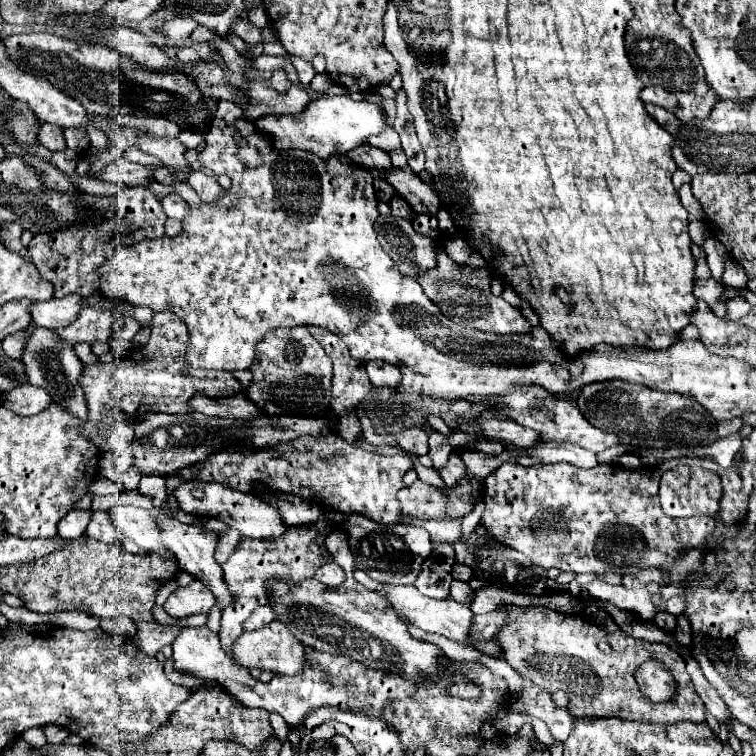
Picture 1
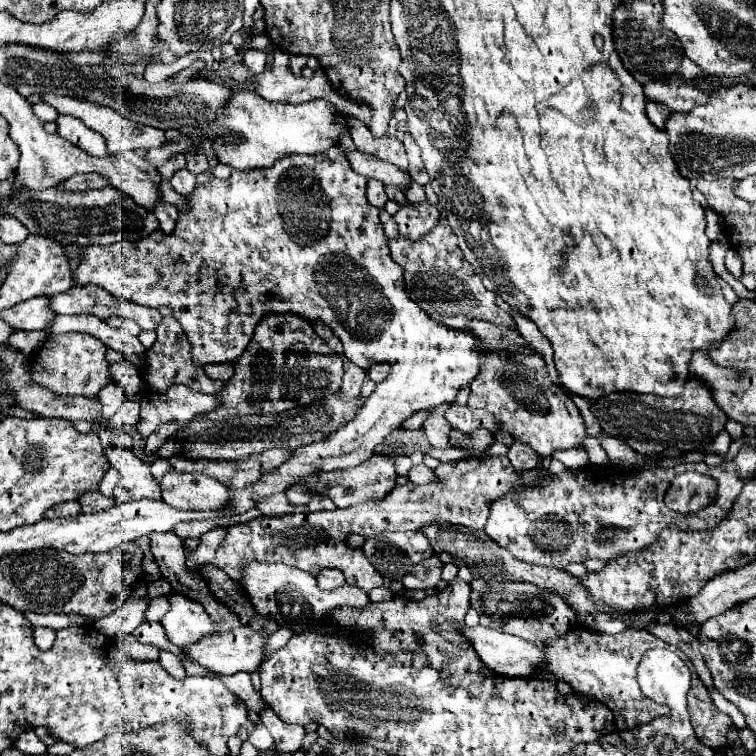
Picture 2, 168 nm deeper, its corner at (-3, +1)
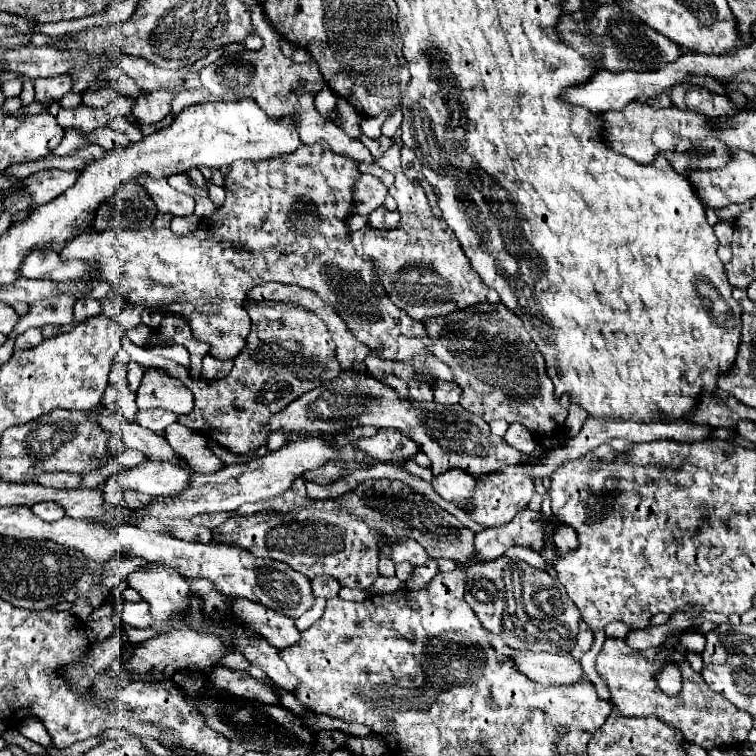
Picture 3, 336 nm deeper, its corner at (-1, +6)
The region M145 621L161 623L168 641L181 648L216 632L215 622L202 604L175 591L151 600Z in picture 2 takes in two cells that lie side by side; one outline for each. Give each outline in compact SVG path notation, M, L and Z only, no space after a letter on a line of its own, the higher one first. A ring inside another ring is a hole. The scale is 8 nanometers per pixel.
M170 591L151 600L148 610L146 610L145 621L161 623L164 614L170 611L171 605L169 603L169 598L174 594L175 591Z
M182 593L169 598L170 611L161 619L168 641L178 647L192 646L201 638L215 634L215 622L202 604Z

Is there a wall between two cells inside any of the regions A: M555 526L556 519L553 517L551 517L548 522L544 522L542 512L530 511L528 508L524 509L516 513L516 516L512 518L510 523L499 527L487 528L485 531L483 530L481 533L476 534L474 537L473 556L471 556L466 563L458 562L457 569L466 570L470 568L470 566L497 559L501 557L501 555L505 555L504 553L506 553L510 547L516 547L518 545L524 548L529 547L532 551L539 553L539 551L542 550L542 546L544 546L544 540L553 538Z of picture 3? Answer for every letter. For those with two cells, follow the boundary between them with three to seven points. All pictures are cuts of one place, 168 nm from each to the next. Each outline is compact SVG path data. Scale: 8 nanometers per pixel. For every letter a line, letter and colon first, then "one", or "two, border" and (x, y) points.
A: one

